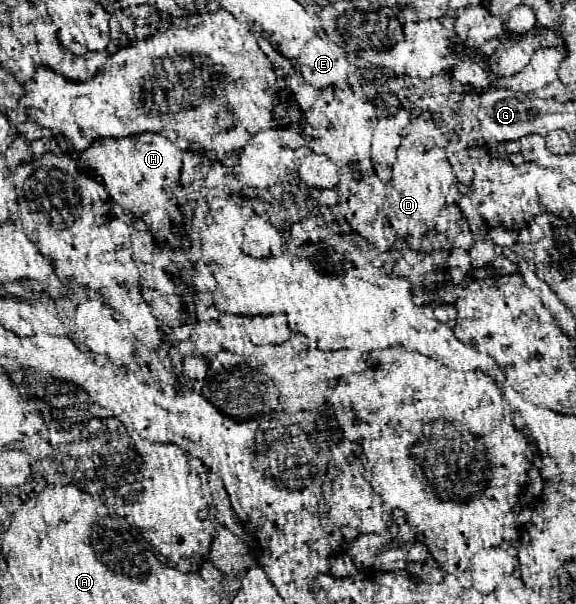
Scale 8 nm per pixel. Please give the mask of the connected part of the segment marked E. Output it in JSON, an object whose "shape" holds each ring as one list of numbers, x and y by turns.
{"shape":[[314,35,308,45,304,45,296,63,304,79,316,91,328,85,344,85,352,71,352,65,346,61,346,53,322,35]]}

